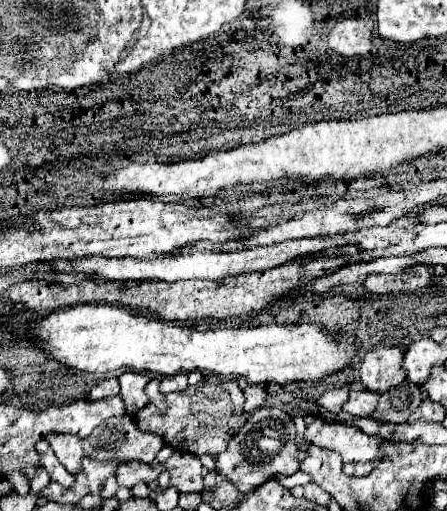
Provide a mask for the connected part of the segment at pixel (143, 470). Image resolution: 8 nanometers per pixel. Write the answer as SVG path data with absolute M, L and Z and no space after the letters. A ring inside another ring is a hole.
M132 460L128 464L120 464L120 468L118 468L118 484L132 488L140 480L146 480L146 482L156 480L162 470L164 470L164 466L150 466L150 464L144 464L140 460Z

